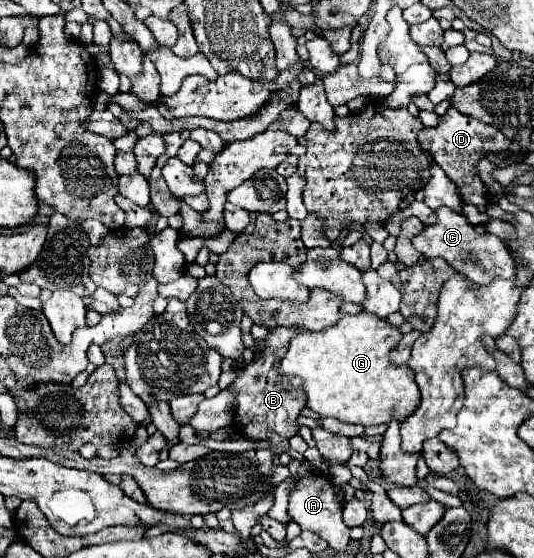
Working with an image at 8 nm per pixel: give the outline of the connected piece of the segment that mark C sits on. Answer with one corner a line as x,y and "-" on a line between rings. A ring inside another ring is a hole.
440,207
436,211
438,221
434,225
424,227
424,231
412,239
412,245
424,255
424,257
442,257
448,265
456,267
456,271
460,271
462,275
466,275
472,283
476,285
484,285
496,277
502,279
512,279
516,275
516,263
510,255
510,251
506,249
506,245
502,245
502,241
492,235
492,233
476,233
474,227
468,223
468,219
460,213
450,211
448,207
-
504,249
504,275
492,275
492,255
496,255
496,251

